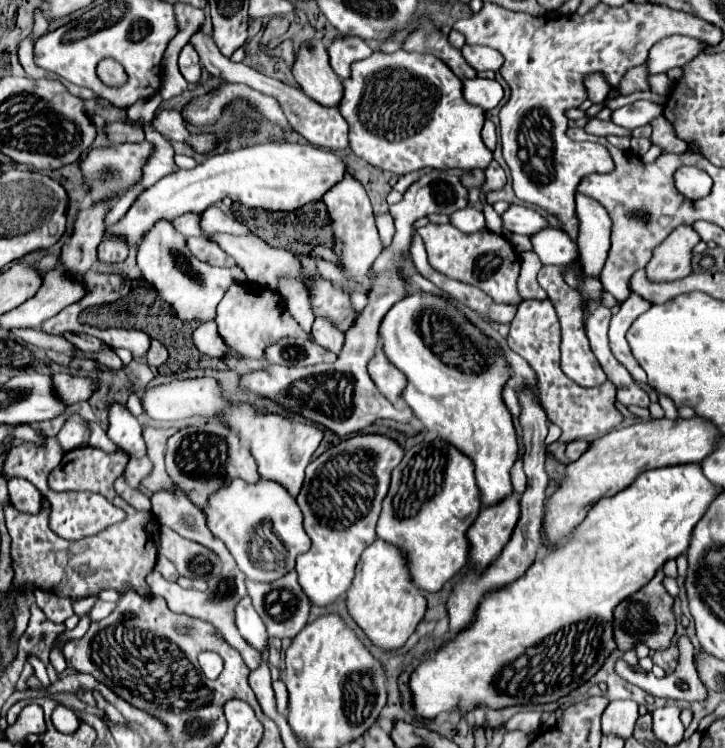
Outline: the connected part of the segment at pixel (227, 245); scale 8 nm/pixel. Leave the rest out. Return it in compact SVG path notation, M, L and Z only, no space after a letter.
M212 234L208 238L238 262L248 282L276 290L276 278L280 278L280 274L296 274L296 258L292 258L288 250L272 248L254 234Z

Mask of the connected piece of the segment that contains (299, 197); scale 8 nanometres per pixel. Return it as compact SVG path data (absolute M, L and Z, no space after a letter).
M266 142L256 146L238 148L232 152L220 152L208 156L202 164L192 170L178 170L152 188L144 190L128 214L108 234L124 234L128 244L138 244L144 230L160 218L174 220L184 212L204 212L208 206L222 198L240 202L248 208L262 210L296 210L308 202L318 202L322 196L346 176L348 164L342 156L332 150L322 150L312 144L290 144L290 142Z

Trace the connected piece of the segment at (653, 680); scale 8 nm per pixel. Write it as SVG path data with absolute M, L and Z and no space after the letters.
M681 636L678 646L680 651L678 668L674 674L668 674L664 678L656 678L652 672L646 672L638 666L628 666L624 658L616 660L614 670L620 678L624 678L630 684L640 686L652 696L686 700L686 702L704 700L708 694L698 678L698 672L694 670L693 645L687 636Z

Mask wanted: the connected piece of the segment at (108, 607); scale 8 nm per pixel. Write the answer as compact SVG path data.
M98 599L96 606L94 606L94 610L90 610L89 617L91 621L99 621L100 618L105 618L108 616L112 610L116 608L116 606L117 603L104 602Z

